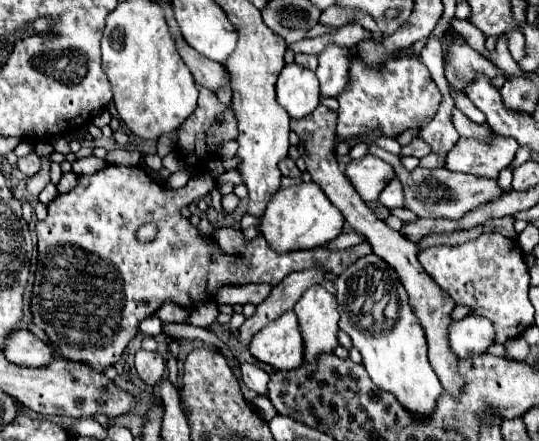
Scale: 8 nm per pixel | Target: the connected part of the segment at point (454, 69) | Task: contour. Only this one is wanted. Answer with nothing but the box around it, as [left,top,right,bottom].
[445,44,511,88]

